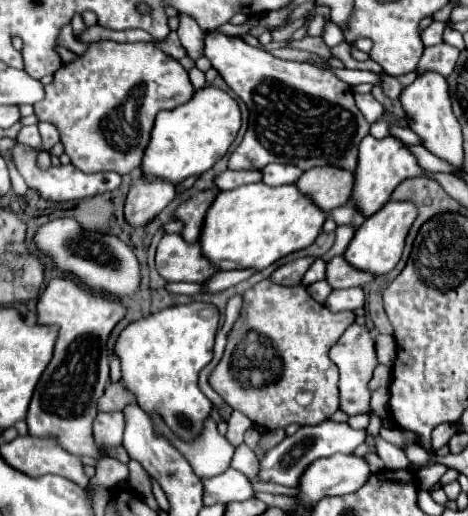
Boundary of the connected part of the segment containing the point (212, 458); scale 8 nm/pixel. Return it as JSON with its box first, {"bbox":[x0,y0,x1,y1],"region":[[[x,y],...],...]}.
{"bbox":[151,413,233,479],"region":[[[151,413],[155,431],[159,435],[163,435],[165,439],[169,439],[175,449],[179,449],[179,453],[183,457],[187,457],[187,461],[191,463],[193,471],[205,479],[205,477],[215,477],[223,471],[227,471],[227,467],[231,465],[233,459],[233,445],[219,435],[217,431],[217,423],[213,419],[207,419],[203,423],[203,433],[199,433],[199,437],[195,437],[195,441],[183,441],[179,439],[157,413]]]}

